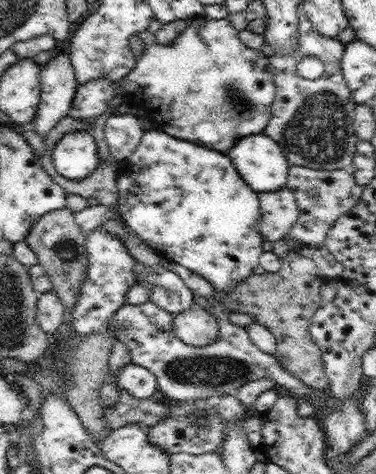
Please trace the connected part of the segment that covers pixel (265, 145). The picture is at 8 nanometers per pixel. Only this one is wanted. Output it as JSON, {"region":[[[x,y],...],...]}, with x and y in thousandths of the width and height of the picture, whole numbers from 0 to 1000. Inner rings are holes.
{"region":[[[702,281],[654,287],[598,327],[620,340],[636,371],[686,411],[745,403],[763,392],[763,335],[745,304]]]}

